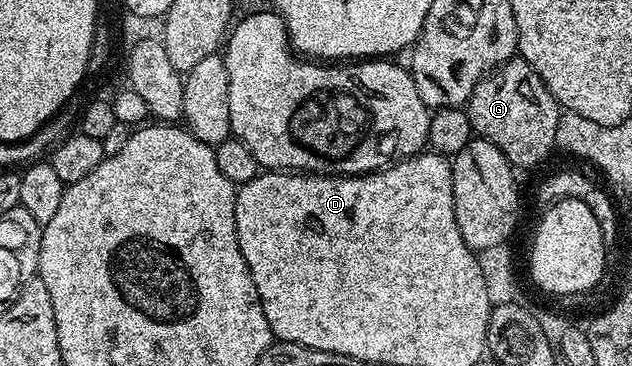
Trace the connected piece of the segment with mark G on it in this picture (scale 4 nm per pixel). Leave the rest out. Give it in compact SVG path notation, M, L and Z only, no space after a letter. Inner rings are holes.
M511 58L501 67L498 75L483 78L474 88L465 108L472 132L497 146L514 168L533 167L556 148L561 107L537 71L523 58Z

